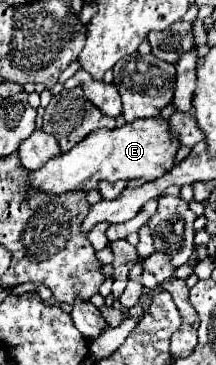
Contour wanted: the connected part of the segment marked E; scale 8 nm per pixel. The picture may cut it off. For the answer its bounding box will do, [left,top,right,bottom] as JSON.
[29,117,179,195]

